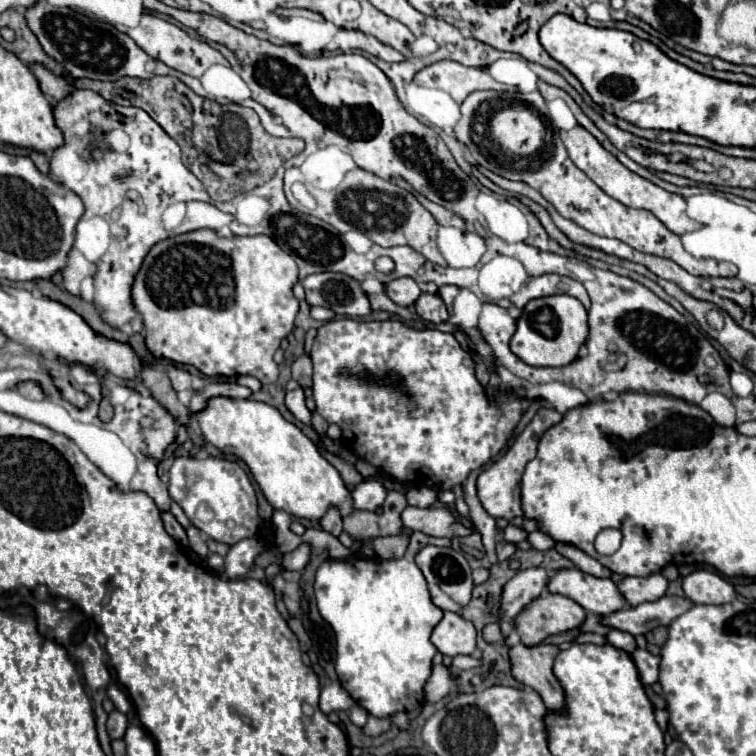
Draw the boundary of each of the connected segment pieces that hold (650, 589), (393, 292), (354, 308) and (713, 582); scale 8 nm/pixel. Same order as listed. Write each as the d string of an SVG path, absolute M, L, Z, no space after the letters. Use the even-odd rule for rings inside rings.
M650 574L646 578L626 576L618 584L618 590L624 594L624 598L630 606L658 600L660 596L666 594L666 588L668 588L668 580L662 574Z
M398 278L386 284L386 294L390 300L394 300L398 306L414 306L420 298L422 290L412 278Z
M334 272L312 274L302 280L310 306L332 308L340 316L370 316L372 306L360 282Z
M696 570L688 574L682 580L682 588L694 604L716 604L718 606L718 604L734 602L738 598L730 582L726 582L716 572L708 572L708 570Z

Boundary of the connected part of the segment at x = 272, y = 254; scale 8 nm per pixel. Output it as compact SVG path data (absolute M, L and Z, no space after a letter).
M194 230L188 234L180 234L180 236L172 236L168 240L158 242L146 256L136 280L134 280L134 288L132 288L132 298L134 298L134 306L140 312L140 316L144 318L144 336L146 336L146 346L152 350L154 356L162 356L174 364L186 364L186 366L194 366L198 368L202 374L206 376L242 376L242 374L250 374L256 376L262 384L270 384L278 380L278 366L274 362L274 352L280 348L282 338L286 338L292 328L294 328L294 320L298 314L298 300L292 294L294 284L298 282L298 268L296 262L292 260L292 256L288 256L272 238L268 236L234 236L234 238L220 238L214 230Z

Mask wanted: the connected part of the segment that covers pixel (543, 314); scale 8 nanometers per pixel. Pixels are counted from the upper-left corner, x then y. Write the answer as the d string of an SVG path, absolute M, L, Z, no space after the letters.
M566 294L530 300L524 306L516 326L518 328L510 340L510 350L530 366L566 366L576 360L580 346L588 338L586 310L580 300Z

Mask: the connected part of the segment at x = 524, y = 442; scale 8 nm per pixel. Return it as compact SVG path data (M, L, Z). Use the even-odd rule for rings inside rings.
M540 408L534 418L530 420L530 424L516 436L516 440L512 442L512 446L494 462L490 464L486 470L482 470L482 474L478 476L478 498L484 506L484 510L494 516L494 518L506 518L512 520L516 516L522 516L522 506L520 506L520 478L522 472L526 468L526 464L536 456L536 446L540 436L552 428L552 424L558 424L562 420L562 416L554 410L554 408Z

